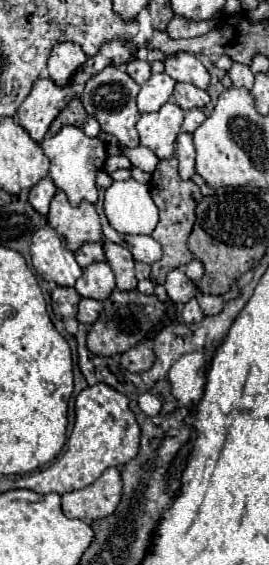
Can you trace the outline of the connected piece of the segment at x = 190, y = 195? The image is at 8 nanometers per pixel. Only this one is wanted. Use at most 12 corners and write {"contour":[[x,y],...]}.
{"contour":[[175,158],[151,174],[159,222],[151,234],[163,256],[151,282],[191,262],[199,186],[181,180]]}

